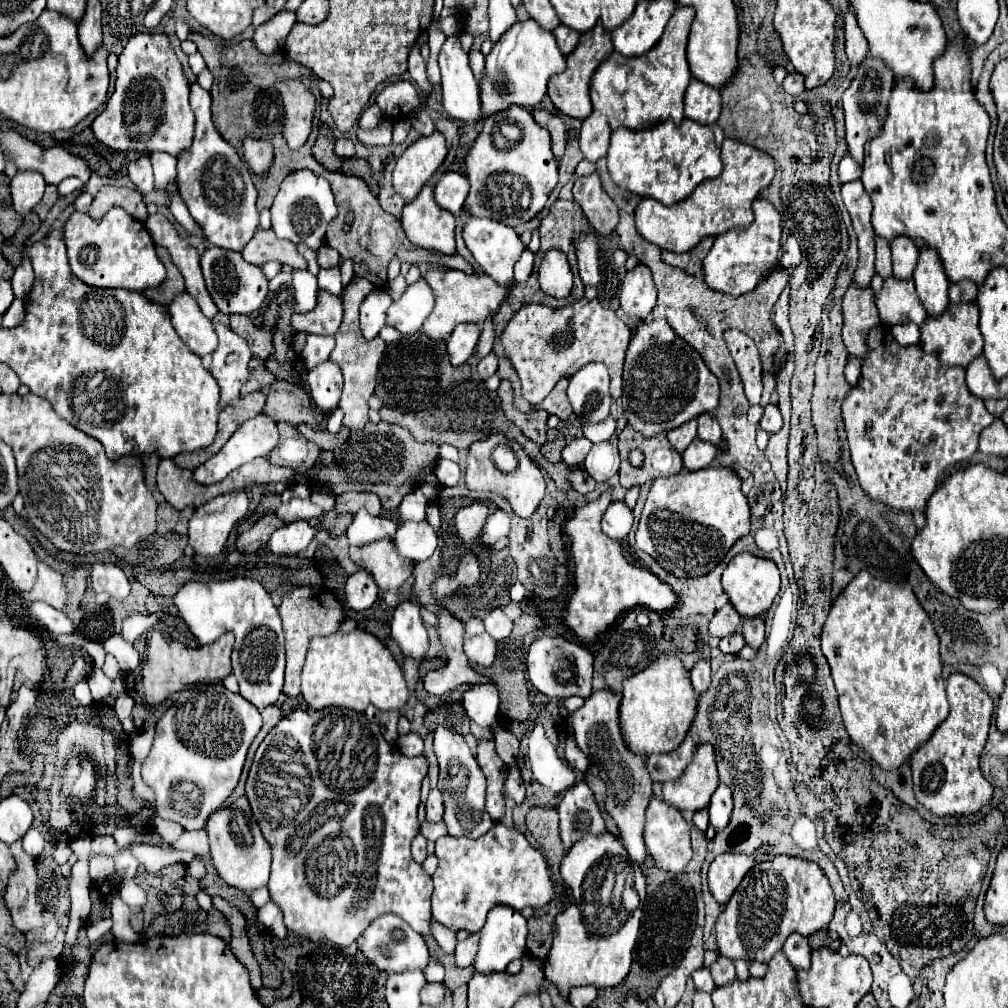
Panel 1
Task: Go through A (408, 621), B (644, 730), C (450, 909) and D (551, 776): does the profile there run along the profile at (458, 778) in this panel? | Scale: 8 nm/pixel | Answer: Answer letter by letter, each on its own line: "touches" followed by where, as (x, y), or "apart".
A: apart
B: apart
C: touches (470, 836)
D: apart

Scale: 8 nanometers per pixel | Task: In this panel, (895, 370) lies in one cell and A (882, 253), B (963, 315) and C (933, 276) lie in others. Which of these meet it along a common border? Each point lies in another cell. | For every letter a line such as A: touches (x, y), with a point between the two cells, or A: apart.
A: apart
B: touches (940, 361)
C: apart

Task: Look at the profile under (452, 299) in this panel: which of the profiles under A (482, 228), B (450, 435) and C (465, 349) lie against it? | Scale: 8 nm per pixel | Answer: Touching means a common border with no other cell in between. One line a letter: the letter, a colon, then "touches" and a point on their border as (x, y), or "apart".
A: touches (496, 280)
B: touches (431, 337)
C: touches (461, 323)

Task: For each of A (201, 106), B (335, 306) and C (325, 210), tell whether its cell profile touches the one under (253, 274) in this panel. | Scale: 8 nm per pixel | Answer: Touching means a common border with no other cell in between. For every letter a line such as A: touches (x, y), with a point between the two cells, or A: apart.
A: touches (225, 248)
B: apart
C: apart

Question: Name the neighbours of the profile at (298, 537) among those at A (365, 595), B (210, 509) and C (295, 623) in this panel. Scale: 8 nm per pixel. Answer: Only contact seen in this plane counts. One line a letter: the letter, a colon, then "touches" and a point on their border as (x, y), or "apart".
A: apart
B: apart
C: apart

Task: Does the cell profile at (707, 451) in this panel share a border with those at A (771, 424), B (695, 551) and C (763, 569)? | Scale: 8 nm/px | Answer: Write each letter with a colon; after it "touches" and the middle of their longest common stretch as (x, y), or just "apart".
A: apart
B: touches (698, 468)
C: apart

